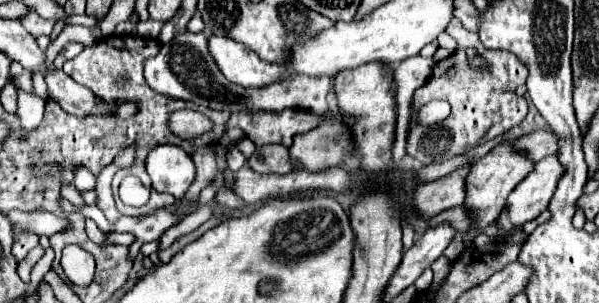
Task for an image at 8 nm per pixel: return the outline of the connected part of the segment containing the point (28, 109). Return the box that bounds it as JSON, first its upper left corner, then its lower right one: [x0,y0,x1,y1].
[17,94,45,134]

